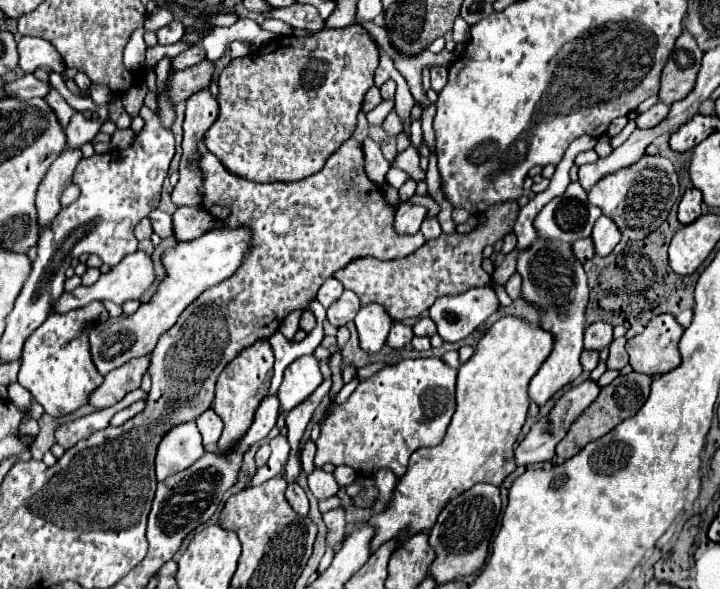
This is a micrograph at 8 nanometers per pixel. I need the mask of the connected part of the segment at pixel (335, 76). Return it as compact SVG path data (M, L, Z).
M349 25L349 27L341 27L341 29L323 29L311 37L275 37L273 41L269 41L267 45L259 47L255 53L249 53L245 57L237 57L233 59L219 75L219 117L217 121L211 125L211 129L205 135L205 145L211 153L215 153L219 157L219 161L223 161L223 165L239 175L245 177L249 181L257 181L257 183L273 183L273 181L299 181L305 179L309 175L313 175L315 171L319 171L327 157L331 153L335 153L339 149L339 145L349 139L355 131L355 123L357 123L357 115L361 111L361 103L365 93L373 87L373 77L375 77L375 69L379 67L379 45L377 41L371 37L371 33L361 27L361 25Z

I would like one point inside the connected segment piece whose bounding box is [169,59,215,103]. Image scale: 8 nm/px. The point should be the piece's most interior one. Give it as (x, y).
(185, 83)

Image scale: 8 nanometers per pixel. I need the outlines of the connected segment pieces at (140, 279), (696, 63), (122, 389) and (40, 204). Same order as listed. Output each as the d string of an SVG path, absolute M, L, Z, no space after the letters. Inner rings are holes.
M135 251L135 253L125 255L119 261L119 265L113 265L109 273L103 273L97 283L93 283L89 287L81 285L71 293L63 293L61 299L55 303L55 311L67 313L67 311L73 311L73 309L81 309L81 307L85 307L85 305L89 305L91 301L97 301L97 299L99 301L113 301L115 305L123 305L129 299L139 299L153 283L155 283L155 269L153 269L151 255L145 253L145 251Z
M683 31L661 75L659 99L663 103L673 105L675 101L687 97L701 69L701 57L703 57L703 51L695 43L693 35Z
M139 357L127 365L105 375L105 381L87 397L87 403L95 409L105 409L121 401L129 391L139 389L141 377L149 367L149 357Z
M67 149L63 151L53 165L49 167L45 179L41 181L39 189L37 189L37 221L39 221L39 231L47 229L47 225L51 225L51 221L57 217L59 213L59 199L61 193L65 191L65 187L71 183L73 177L73 169L81 159L81 151L75 149Z

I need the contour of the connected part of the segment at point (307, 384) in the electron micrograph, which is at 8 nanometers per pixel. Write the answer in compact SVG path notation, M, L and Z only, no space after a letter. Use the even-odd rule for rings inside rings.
M305 355L295 359L287 369L283 383L279 387L281 411L291 411L295 405L301 405L319 385L323 383L323 375L319 369L319 361L313 355Z

